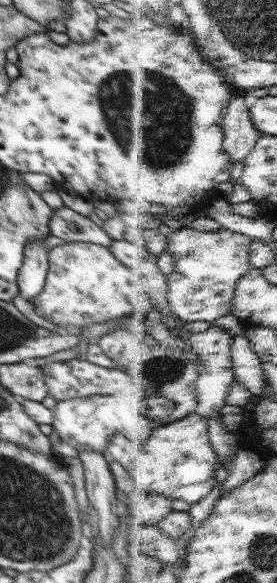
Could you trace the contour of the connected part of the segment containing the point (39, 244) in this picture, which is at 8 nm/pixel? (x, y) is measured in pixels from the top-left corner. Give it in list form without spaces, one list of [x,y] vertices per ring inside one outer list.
[[[32,239],[32,243],[26,243],[24,261],[16,279],[22,299],[32,302],[32,299],[39,295],[44,289],[48,268],[48,249],[45,246],[45,239],[38,241]]]

